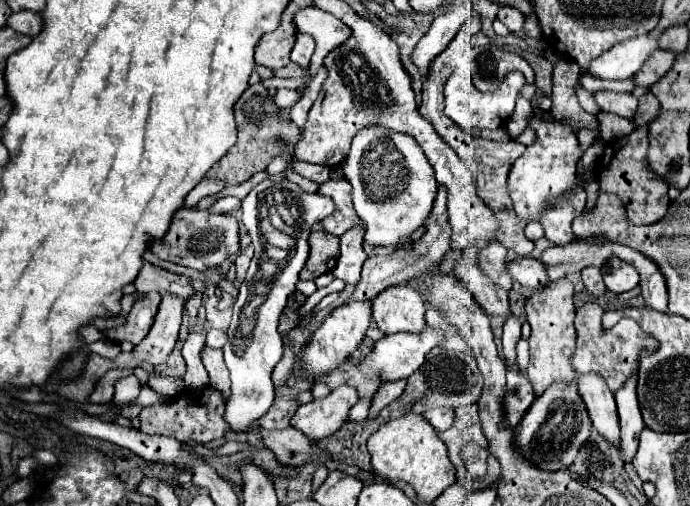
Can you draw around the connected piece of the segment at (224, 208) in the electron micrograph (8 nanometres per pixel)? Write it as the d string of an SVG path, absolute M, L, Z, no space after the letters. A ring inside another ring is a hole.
M224 197L224 199L218 199L208 211L210 213L228 213L232 209L238 209L240 207L240 199L236 197Z

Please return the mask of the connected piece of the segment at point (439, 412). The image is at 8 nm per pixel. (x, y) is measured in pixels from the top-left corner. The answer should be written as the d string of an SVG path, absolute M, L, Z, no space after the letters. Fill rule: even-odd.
M428 409L424 417L434 425L436 431L446 431L454 423L454 409Z

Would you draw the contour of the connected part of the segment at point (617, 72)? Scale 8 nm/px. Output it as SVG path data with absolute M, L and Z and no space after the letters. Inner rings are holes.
M652 35L632 37L614 45L610 51L602 53L588 69L592 77L598 79L628 79L642 69L644 61L658 49L658 41Z

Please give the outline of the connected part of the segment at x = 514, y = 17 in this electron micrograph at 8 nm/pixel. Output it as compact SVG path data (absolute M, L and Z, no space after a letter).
M508 5L498 9L496 19L500 19L510 29L510 33L520 33L524 27L524 21L526 21L526 17L516 7L508 7Z

